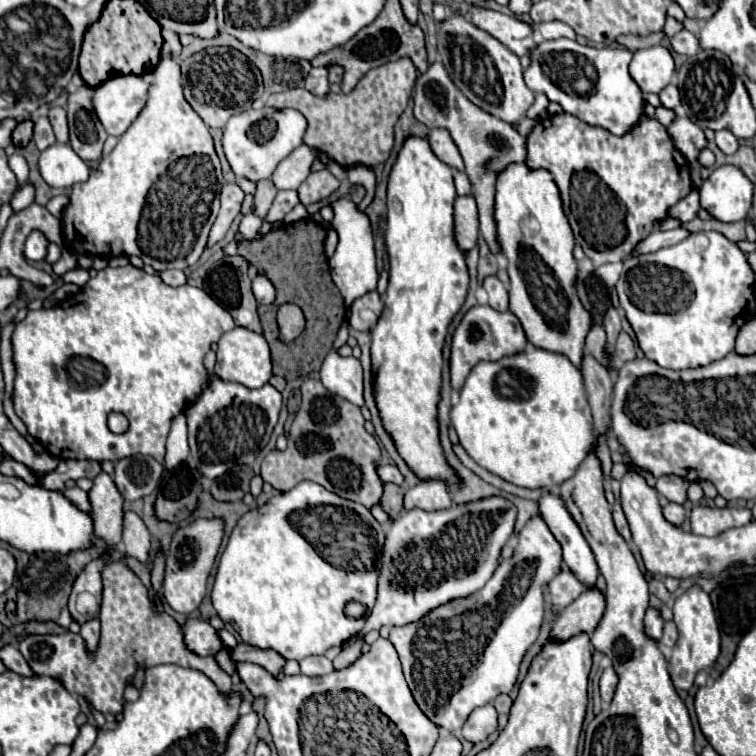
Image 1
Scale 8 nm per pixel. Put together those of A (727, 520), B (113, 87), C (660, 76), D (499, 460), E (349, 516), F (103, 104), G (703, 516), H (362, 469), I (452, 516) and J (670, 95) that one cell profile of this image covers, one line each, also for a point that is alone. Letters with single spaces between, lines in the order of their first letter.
A G
B F
C
D
E
H
I
J

